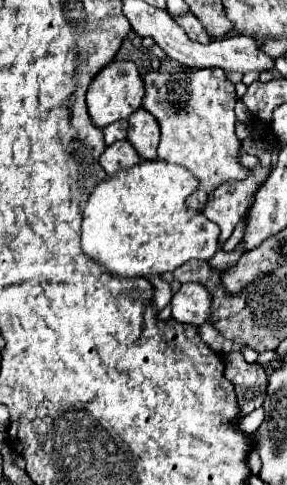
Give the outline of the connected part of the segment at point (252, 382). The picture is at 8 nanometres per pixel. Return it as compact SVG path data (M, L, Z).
M232 351L224 357L226 369L224 375L234 383L240 417L246 417L254 409L262 407L264 393L266 393L266 371L258 363L248 363L240 351Z

